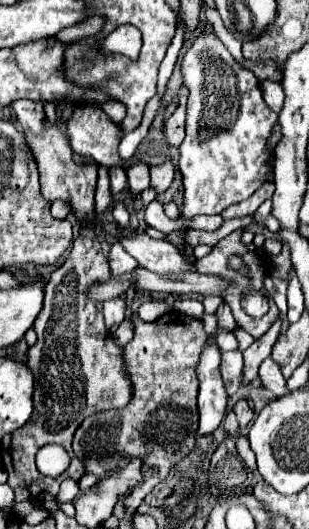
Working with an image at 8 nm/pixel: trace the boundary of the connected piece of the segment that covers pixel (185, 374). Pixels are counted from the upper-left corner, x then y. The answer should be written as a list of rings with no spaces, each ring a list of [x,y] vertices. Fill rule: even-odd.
[[[177,311],[165,313],[153,323],[145,323],[133,315],[133,325],[135,337],[123,347],[125,373],[133,385],[131,401],[121,409],[107,409],[87,417],[73,435],[75,457],[83,461],[85,473],[93,473],[97,479],[105,479],[111,471],[117,471],[119,459],[139,457],[143,461],[143,483],[127,497],[127,511],[135,511],[143,497],[195,449],[199,429],[195,367],[207,337],[199,319]]]

